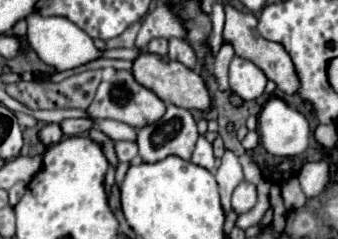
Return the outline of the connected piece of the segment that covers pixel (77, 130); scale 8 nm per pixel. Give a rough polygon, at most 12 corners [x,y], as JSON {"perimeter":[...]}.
{"perimeter":[[92,118],[64,120],[66,136],[88,132],[96,124]]}

